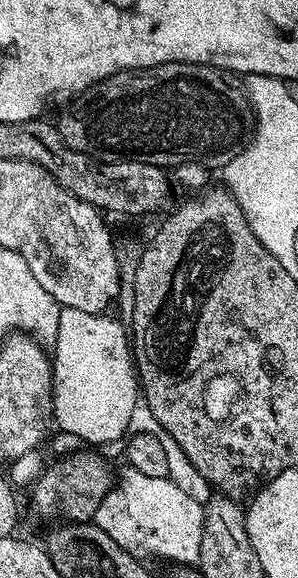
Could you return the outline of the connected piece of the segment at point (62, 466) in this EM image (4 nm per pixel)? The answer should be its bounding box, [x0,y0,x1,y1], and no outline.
[30,448,113,524]

